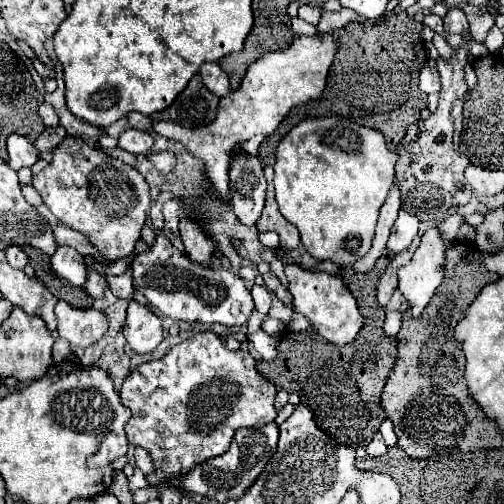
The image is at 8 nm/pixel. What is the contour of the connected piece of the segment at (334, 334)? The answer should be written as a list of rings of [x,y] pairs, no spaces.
[[[294,263],[286,265],[284,273],[288,279],[288,293],[292,295],[292,309],[304,315],[324,339],[334,345],[346,345],[356,337],[356,333],[362,329],[362,317],[358,313],[354,295],[340,277],[320,271],[306,271]]]

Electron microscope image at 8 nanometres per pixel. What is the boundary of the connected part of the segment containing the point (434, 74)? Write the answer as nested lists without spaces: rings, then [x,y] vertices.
[[[428,60],[420,71],[418,87],[424,93],[440,91],[440,73],[436,69],[436,61]]]

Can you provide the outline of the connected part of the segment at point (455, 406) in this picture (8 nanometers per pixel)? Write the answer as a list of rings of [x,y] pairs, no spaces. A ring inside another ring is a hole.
[[[454,243],[454,247],[446,251],[444,281],[424,313],[418,319],[414,319],[408,311],[402,313],[402,329],[396,335],[396,363],[386,379],[380,399],[386,417],[394,423],[394,431],[398,437],[396,445],[410,459],[418,459],[420,465],[424,465],[424,457],[432,457],[432,453],[476,453],[476,449],[502,449],[500,435],[492,431],[496,429],[496,425],[492,425],[492,421],[486,421],[484,413],[480,413],[480,407],[472,401],[472,397],[468,397],[468,389],[464,385],[464,355],[458,353],[452,341],[454,327],[462,319],[464,309],[472,303],[472,299],[484,285],[498,279],[496,273],[486,271],[482,263],[484,253],[478,251],[478,247],[470,245],[474,243]]]

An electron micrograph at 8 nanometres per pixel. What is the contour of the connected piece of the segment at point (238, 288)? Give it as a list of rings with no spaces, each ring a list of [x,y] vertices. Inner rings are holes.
[[[158,231],[152,247],[132,261],[134,287],[164,315],[184,321],[204,321],[222,323],[228,327],[244,325],[252,313],[252,297],[244,287],[244,281],[230,273],[218,275],[218,271],[194,265],[188,257],[180,255],[168,241],[168,237]]]

